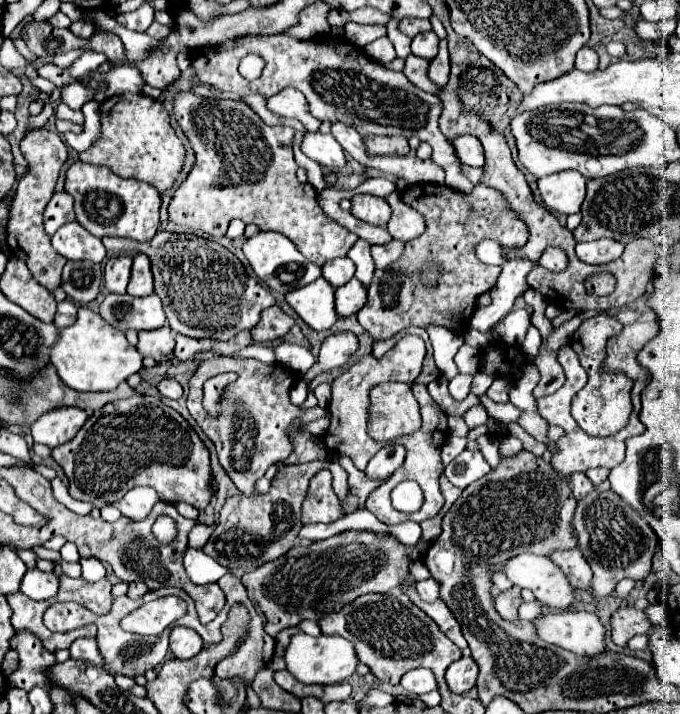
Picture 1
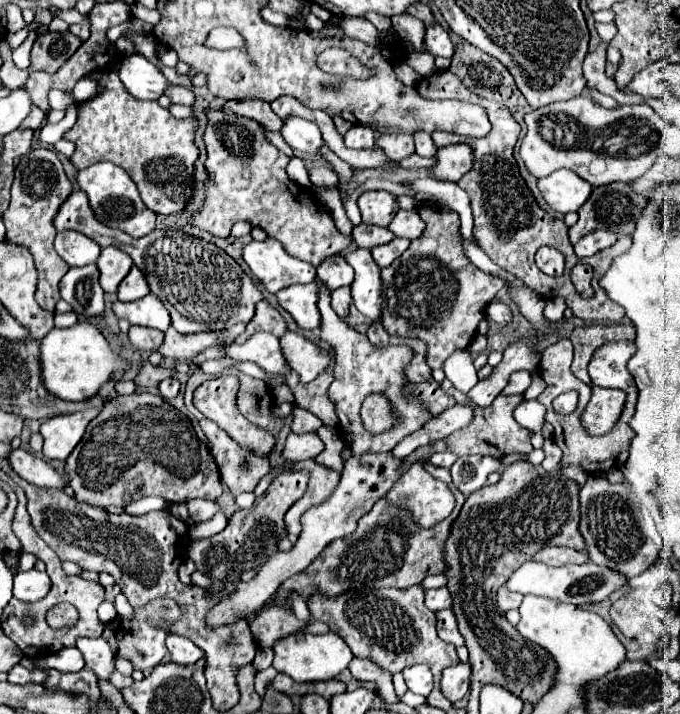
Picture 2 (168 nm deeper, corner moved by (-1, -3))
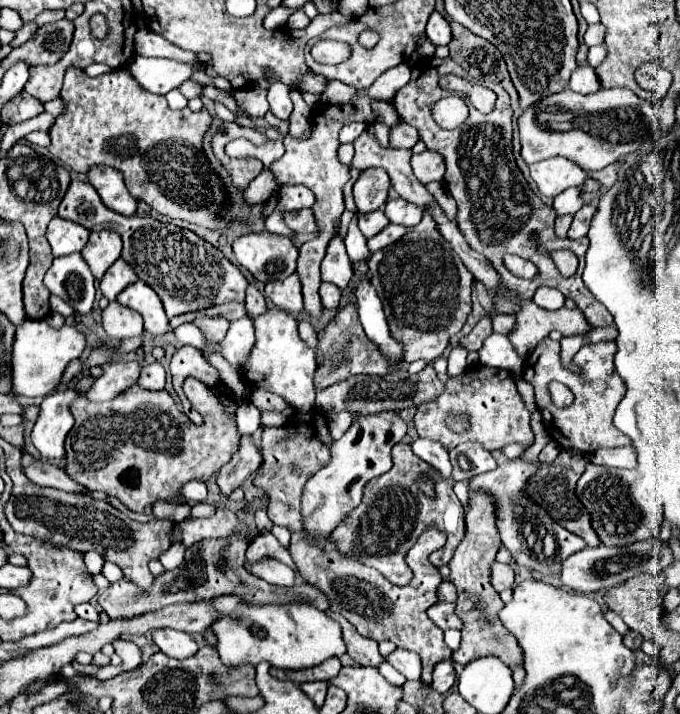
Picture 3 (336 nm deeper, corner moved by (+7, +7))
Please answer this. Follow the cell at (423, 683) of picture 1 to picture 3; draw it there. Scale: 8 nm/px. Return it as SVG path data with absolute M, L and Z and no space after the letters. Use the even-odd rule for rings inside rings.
M394 649L388 657L384 657L384 661L390 663L394 669L398 669L406 679L420 681L422 665L420 665L418 653L412 653L408 649Z

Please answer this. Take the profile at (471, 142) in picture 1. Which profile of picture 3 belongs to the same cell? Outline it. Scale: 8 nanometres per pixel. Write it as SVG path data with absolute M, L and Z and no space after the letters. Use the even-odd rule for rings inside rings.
M424 151L420 155L412 155L412 171L420 183L432 183L432 181L442 181L446 165L442 157L434 151Z

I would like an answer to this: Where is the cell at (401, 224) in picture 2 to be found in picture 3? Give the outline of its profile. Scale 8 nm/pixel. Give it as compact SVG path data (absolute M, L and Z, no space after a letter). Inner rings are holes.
M394 199L394 201L386 203L384 213L390 219L390 223L398 223L398 225L404 225L404 227L414 227L414 225L420 223L424 211L418 209L416 205L410 205L404 199Z

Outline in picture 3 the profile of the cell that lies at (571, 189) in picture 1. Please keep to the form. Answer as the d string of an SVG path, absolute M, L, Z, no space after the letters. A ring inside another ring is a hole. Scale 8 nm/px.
M550 157L530 165L530 175L546 197L556 197L568 187L582 185L586 173L566 157Z

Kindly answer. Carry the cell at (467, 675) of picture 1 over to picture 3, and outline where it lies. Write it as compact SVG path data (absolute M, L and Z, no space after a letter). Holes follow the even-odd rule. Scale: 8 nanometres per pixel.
M440 661L436 667L434 667L434 675L432 675L432 683L430 687L438 693L448 693L452 683L454 683L454 667L452 667L452 661Z

